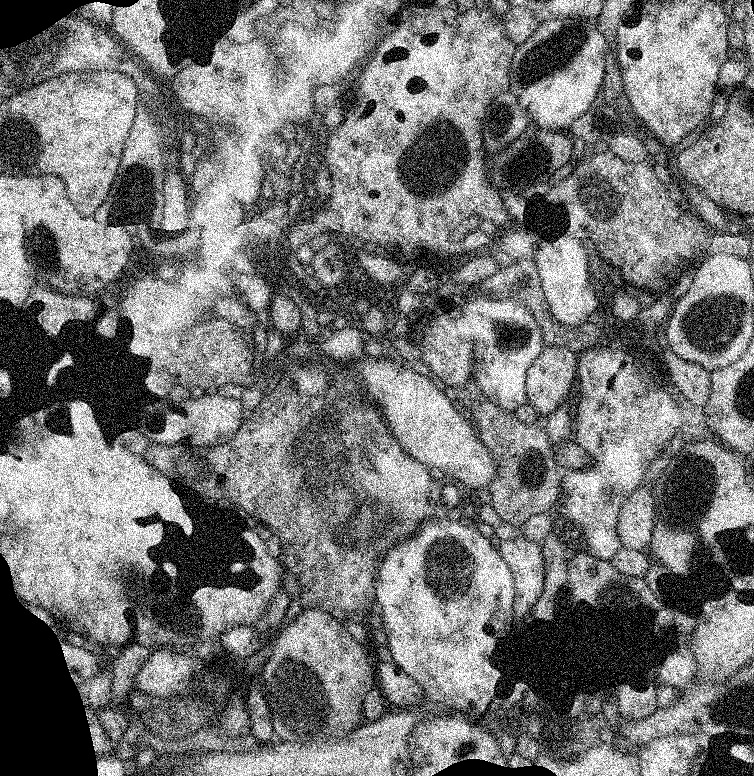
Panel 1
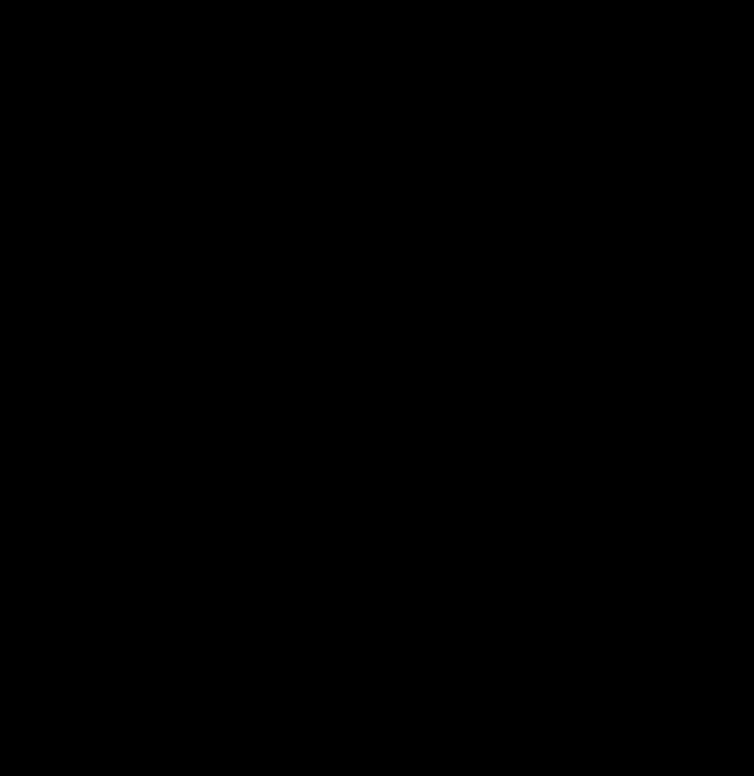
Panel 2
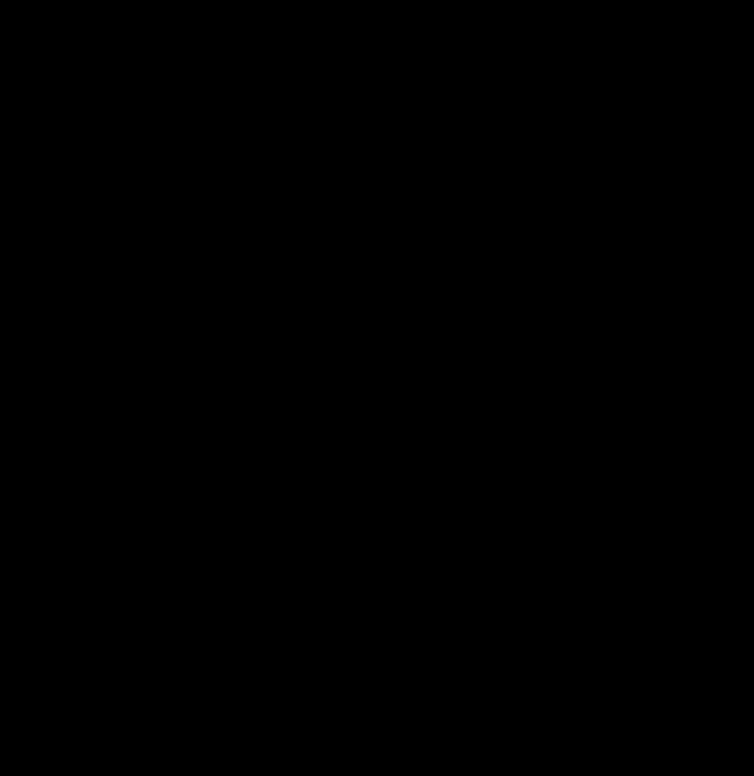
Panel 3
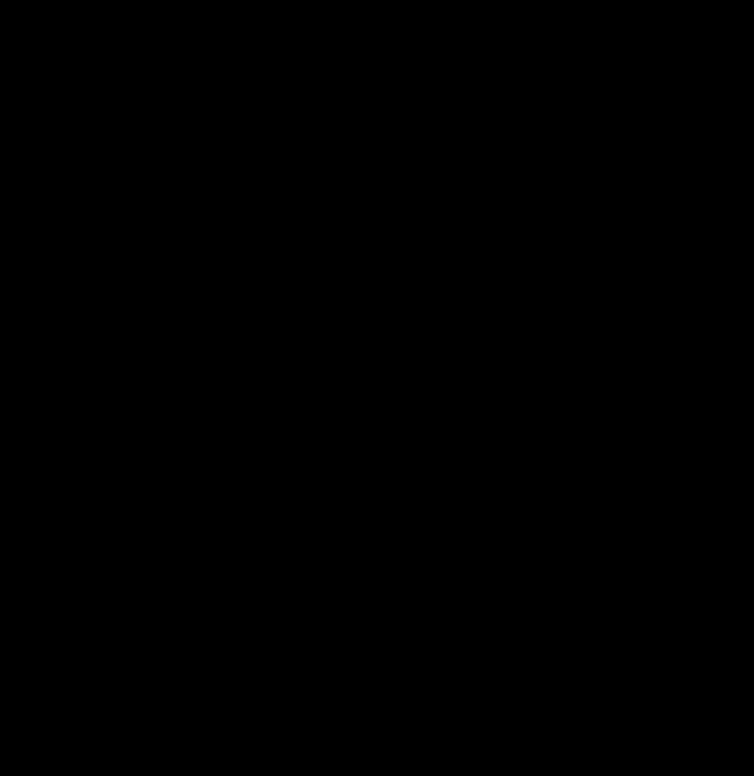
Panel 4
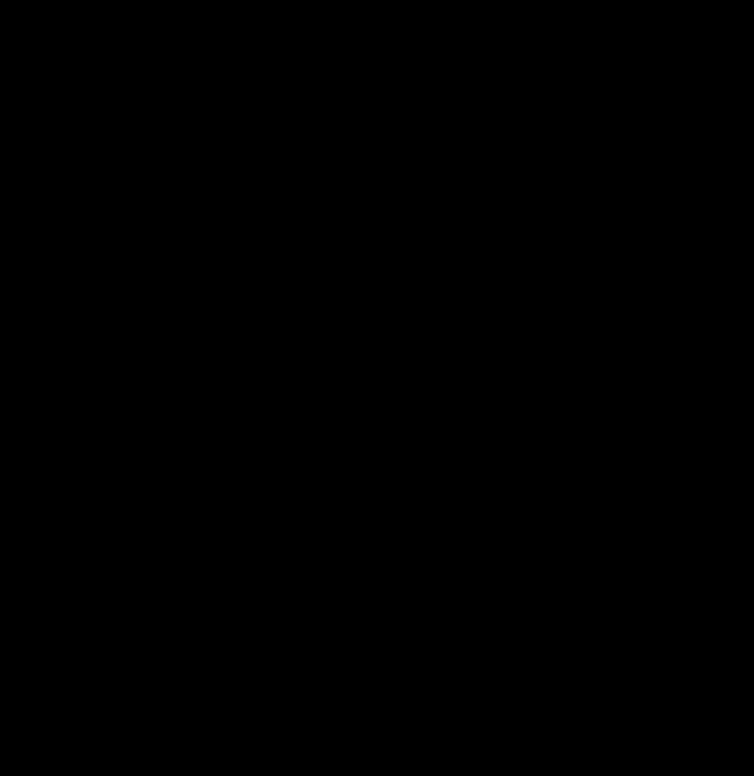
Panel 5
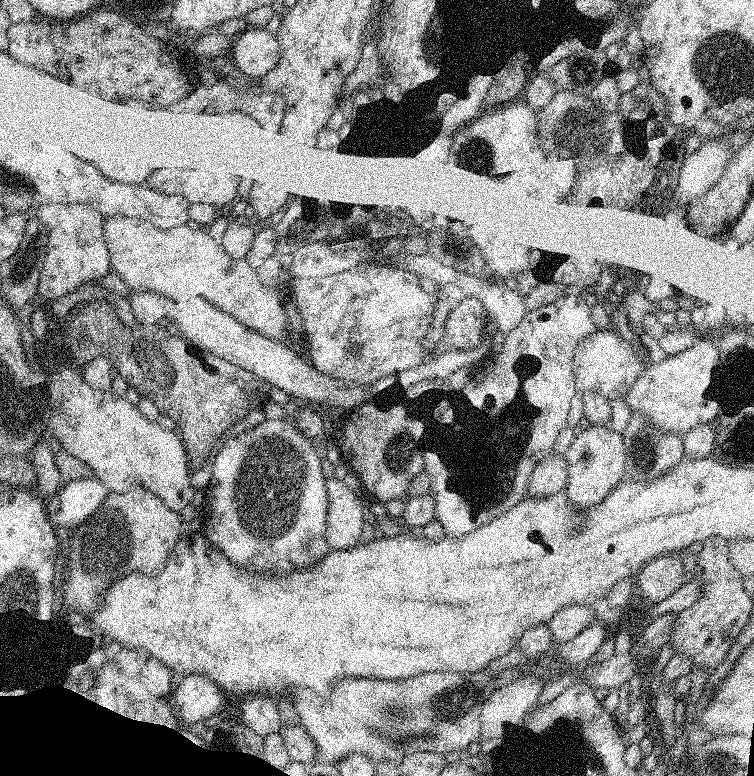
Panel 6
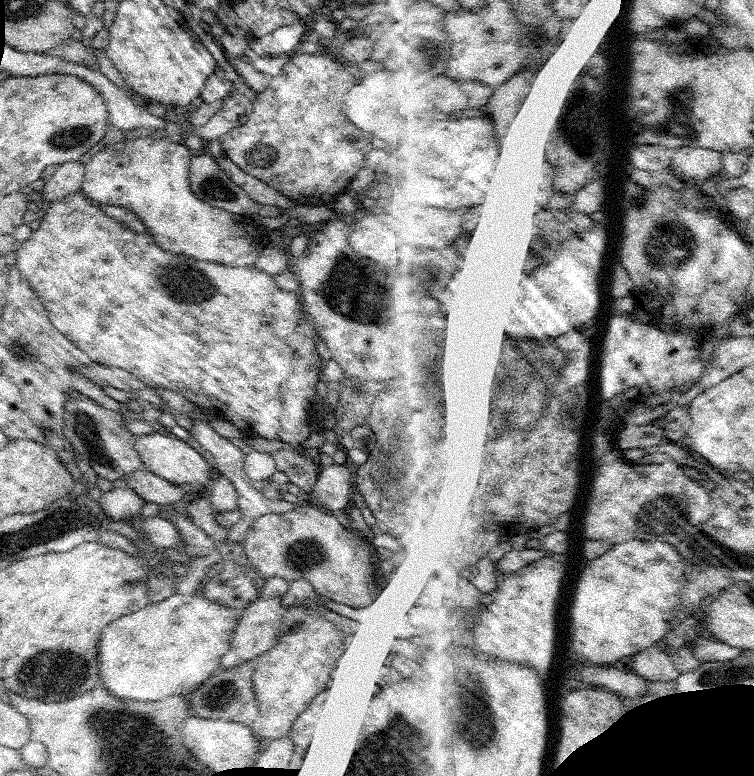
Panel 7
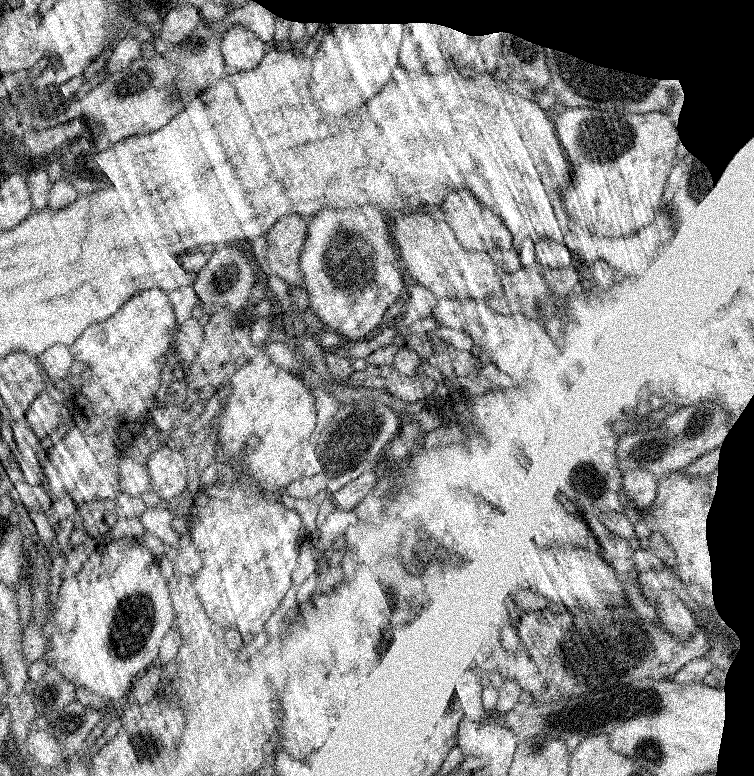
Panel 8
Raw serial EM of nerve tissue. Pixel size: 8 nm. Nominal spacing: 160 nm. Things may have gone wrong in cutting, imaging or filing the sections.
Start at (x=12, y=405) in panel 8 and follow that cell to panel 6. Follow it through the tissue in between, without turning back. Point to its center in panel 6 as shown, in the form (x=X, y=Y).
(x=596, y=458)

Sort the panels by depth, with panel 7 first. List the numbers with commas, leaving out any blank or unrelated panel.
7, 1, 6, 8

